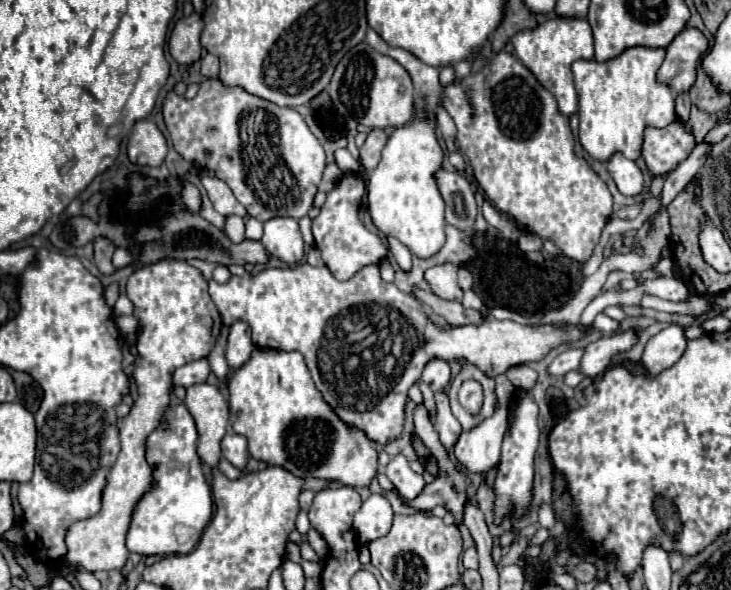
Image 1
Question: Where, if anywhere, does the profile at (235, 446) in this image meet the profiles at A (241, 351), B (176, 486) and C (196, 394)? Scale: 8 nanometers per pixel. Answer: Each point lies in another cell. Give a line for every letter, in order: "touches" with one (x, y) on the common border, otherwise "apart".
A: apart
B: apart
C: touches (220, 444)

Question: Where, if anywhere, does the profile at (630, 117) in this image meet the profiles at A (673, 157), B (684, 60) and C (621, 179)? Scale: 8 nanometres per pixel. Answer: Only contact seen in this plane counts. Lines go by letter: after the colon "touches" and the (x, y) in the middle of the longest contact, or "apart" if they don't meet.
A: touches (654, 127)
B: touches (661, 81)
C: touches (623, 154)

